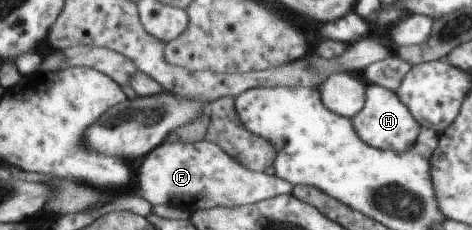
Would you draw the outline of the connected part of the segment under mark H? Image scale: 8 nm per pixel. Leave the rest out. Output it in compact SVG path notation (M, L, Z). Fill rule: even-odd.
M365 85L364 108L350 117L355 132L368 145L378 149L402 151L413 146L421 130L418 121L411 116L406 105L390 89L379 85Z

